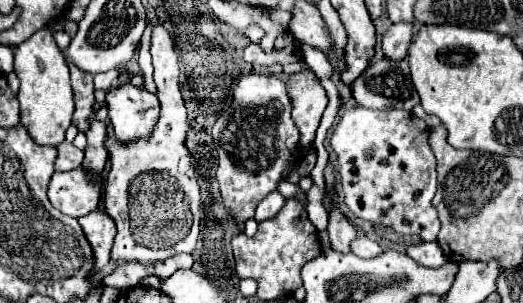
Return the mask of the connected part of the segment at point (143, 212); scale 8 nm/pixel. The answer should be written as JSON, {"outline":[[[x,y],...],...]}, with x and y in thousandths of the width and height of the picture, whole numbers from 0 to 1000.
{"outline":[[[294,86],[287,178],[306,317],[302,409],[287,455],[264,455],[264,469],[245,469],[241,482],[218,449],[203,449],[210,561],[199,574],[199,700],[210,706],[226,752],[210,832],[210,851],[222,858],[226,878],[233,865],[294,871],[348,832],[367,838],[386,726],[386,653],[371,568],[371,515],[356,488],[363,409],[344,297],[340,178],[314,86]]]}

